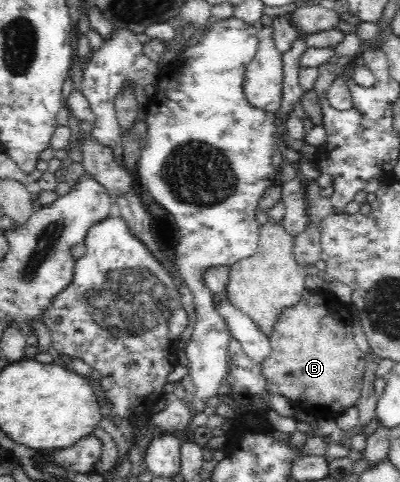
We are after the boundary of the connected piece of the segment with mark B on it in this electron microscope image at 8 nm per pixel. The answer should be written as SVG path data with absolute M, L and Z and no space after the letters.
M305 289L301 299L291 307L279 311L275 327L271 331L271 351L267 359L260 364L262 375L266 380L267 393L280 393L291 400L297 411L303 411L319 418L336 419L349 407L353 407L361 397L363 378L367 360L366 355L357 348L351 332L352 318L349 308L342 306L339 300L328 290Z

